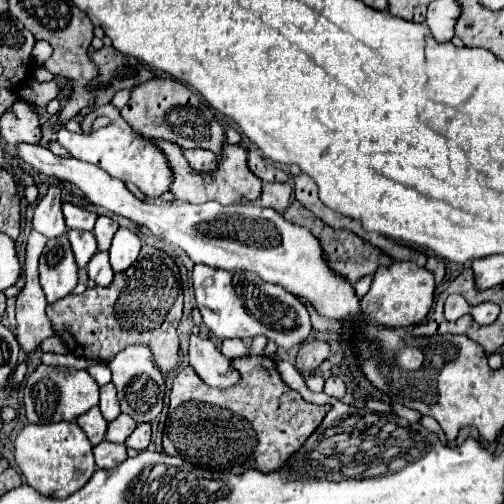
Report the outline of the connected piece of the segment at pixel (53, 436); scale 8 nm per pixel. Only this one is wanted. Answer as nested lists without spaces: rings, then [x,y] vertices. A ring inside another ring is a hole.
[[[75,420],[39,426],[29,424],[19,432],[15,440],[15,460],[29,486],[47,496],[65,498],[79,490],[81,486],[85,486],[87,480],[97,470],[91,448],[93,446],[89,446],[85,432],[79,428]]]

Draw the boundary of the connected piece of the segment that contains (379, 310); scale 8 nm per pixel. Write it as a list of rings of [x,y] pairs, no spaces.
[[[393,262],[391,266],[377,268],[371,290],[361,300],[361,312],[387,328],[415,326],[427,316],[433,302],[433,292],[435,282],[433,274],[427,268],[419,268],[413,262]]]

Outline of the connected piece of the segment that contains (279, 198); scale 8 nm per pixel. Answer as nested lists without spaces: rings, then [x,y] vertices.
[[[265,184],[263,186],[263,194],[259,198],[257,204],[261,204],[261,208],[273,208],[279,214],[285,214],[287,206],[289,206],[289,198],[291,198],[291,186],[289,184]]]

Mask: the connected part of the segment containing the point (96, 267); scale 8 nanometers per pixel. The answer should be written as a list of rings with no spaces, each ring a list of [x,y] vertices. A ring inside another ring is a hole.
[[[97,252],[87,264],[87,274],[97,286],[109,286],[113,282],[113,268],[109,264],[107,252]]]

